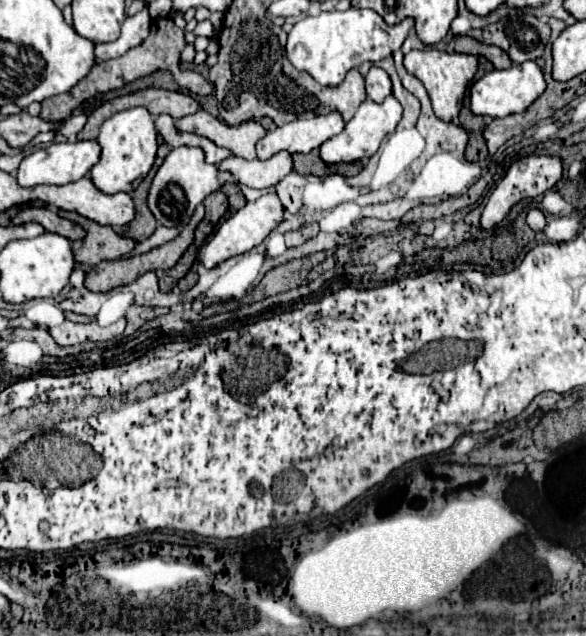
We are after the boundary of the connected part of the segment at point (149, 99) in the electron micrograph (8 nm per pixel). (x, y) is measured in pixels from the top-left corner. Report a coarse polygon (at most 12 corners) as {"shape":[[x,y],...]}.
{"shape":[[144,89],[92,111],[78,139],[96,139],[102,121],[118,111],[146,107],[172,119],[200,109],[190,95]]}

